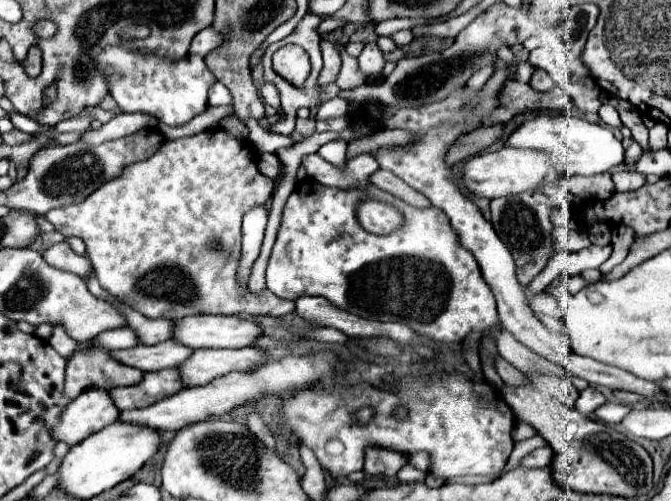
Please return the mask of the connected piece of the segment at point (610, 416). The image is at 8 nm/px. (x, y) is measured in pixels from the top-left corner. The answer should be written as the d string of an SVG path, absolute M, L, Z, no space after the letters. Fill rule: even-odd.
M607 402L603 404L601 408L595 410L595 416L603 422L609 422L609 424L619 424L627 414L631 412L631 408L627 404L619 404L619 402Z

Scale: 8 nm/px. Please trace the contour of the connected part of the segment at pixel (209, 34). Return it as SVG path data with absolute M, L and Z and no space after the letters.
M209 26L209 28L201 30L201 32L197 32L197 36L195 36L193 42L191 42L189 52L199 54L199 56L205 56L205 54L211 52L213 48L217 48L221 42L223 42L223 36Z

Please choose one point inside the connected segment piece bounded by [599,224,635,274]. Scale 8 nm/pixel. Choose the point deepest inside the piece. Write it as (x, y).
(623, 237)

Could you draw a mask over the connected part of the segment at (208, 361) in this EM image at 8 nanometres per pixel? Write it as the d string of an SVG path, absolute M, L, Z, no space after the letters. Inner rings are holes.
M239 348L239 350L195 350L185 364L177 366L181 372L181 380L185 380L185 388L191 386L205 386L217 376L225 376L233 370L245 372L253 364L263 360L263 352L255 348Z

